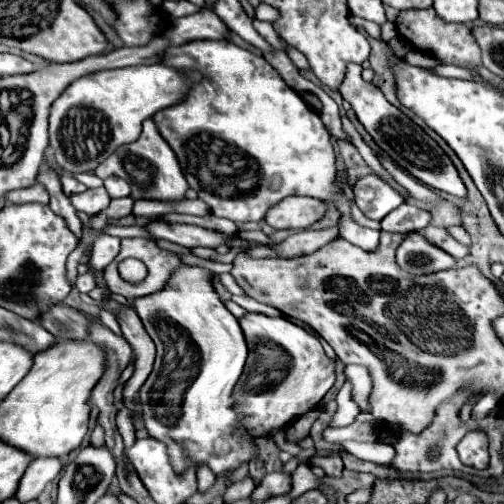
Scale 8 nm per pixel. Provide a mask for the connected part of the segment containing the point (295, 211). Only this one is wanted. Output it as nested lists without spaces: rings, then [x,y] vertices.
[[[287,197],[269,209],[265,221],[275,229],[307,229],[323,219],[327,203],[313,197]]]

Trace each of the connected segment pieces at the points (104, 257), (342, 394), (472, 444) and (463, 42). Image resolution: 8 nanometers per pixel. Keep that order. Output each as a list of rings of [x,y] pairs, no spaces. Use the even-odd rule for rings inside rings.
[[[99,235],[93,243],[93,257],[91,265],[95,269],[105,269],[113,261],[113,257],[119,253],[119,241],[117,237],[110,235]]]
[[[349,381],[343,383],[343,387],[339,389],[335,401],[337,401],[339,407],[337,407],[337,411],[335,411],[333,419],[331,419],[331,427],[347,427],[347,425],[351,425],[355,421],[355,417],[359,415],[359,407],[351,399],[351,383]]]
[[[469,431],[457,445],[459,457],[473,469],[487,469],[489,465],[489,437],[483,431]]]
[[[433,7],[429,9],[411,9],[411,11],[401,11],[397,17],[397,31],[401,39],[407,39],[407,43],[413,49],[419,51],[427,51],[435,57],[439,57],[443,63],[447,65],[459,65],[465,67],[469,71],[473,71],[473,67],[481,65],[481,57],[479,57],[479,45],[475,43],[471,29],[465,23],[447,23],[443,21]]]

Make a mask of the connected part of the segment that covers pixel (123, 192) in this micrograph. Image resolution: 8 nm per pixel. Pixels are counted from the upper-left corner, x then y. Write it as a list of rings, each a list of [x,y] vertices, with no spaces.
[[[109,177],[105,179],[105,189],[107,193],[115,199],[115,197],[129,197],[131,195],[131,185],[119,177]]]

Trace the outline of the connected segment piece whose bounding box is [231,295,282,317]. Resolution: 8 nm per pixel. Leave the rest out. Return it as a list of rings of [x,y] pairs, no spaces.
[[[232,296],[231,298],[248,312],[262,313],[271,317],[282,316],[282,313],[274,307],[260,303],[249,296]]]

